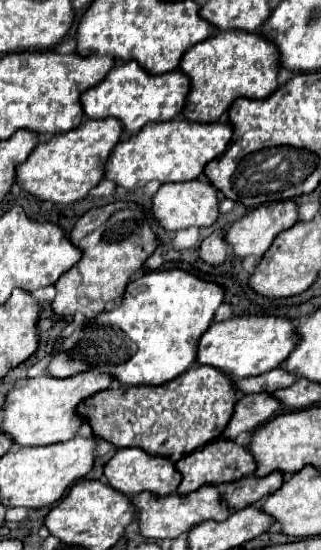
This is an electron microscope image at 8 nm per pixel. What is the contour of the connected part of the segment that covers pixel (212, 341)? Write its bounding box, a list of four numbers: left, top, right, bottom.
[197,315,301,377]

